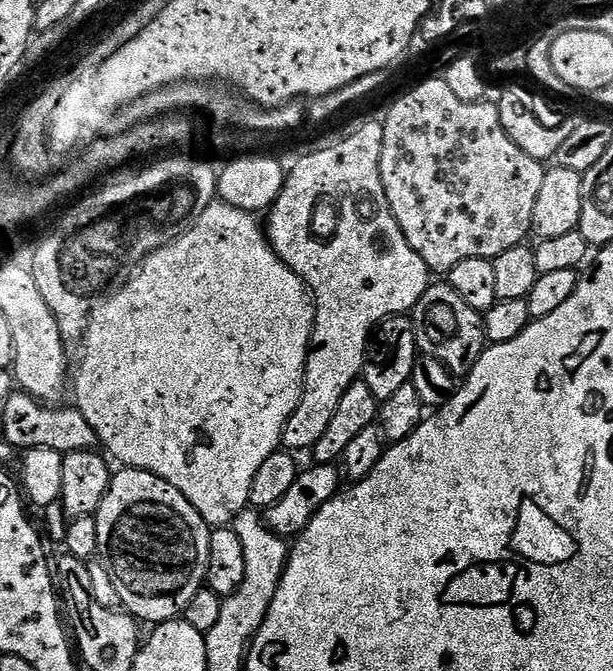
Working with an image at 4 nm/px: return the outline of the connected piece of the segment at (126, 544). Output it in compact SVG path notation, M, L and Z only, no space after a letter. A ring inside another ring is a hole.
M127 466L121 467L113 475L112 481L108 484L108 493L104 495L100 508L94 513L96 525L102 530L112 528L112 537L107 537L106 544L112 547L112 552L116 556L120 556L120 564L124 568L128 568L128 572L132 576L136 576L132 580L132 584L136 587L136 592L132 592L128 596L127 607L130 609L131 615L135 616L137 621L145 622L149 620L149 625L155 626L158 624L165 624L167 620L175 620L183 617L188 611L190 602L194 602L194 596L200 592L200 589L205 587L208 579L208 563L210 562L210 542L212 541L213 529L204 521L202 514L192 505L186 497L183 496L179 490L174 486L170 486L168 480L158 478L153 472L147 472L141 468L130 468Z

